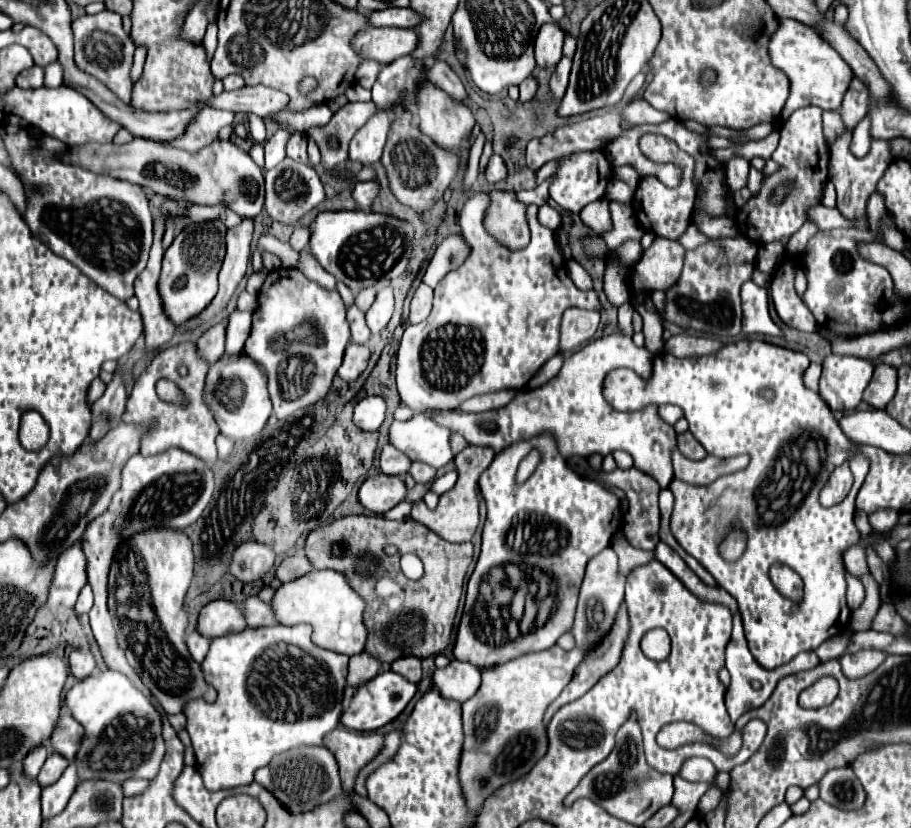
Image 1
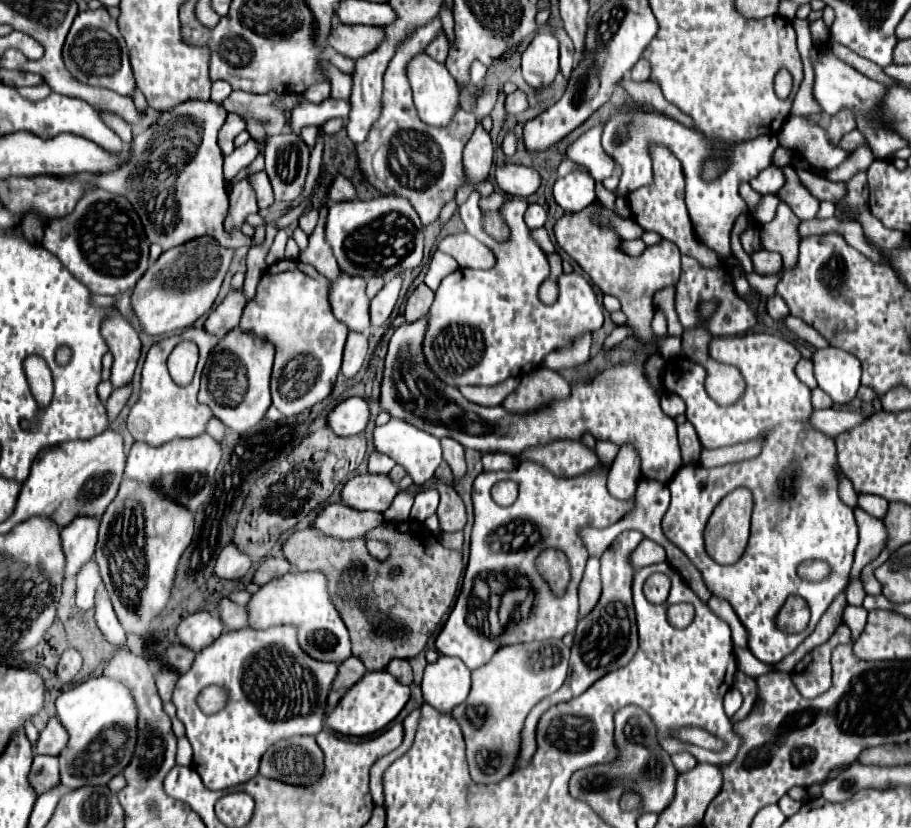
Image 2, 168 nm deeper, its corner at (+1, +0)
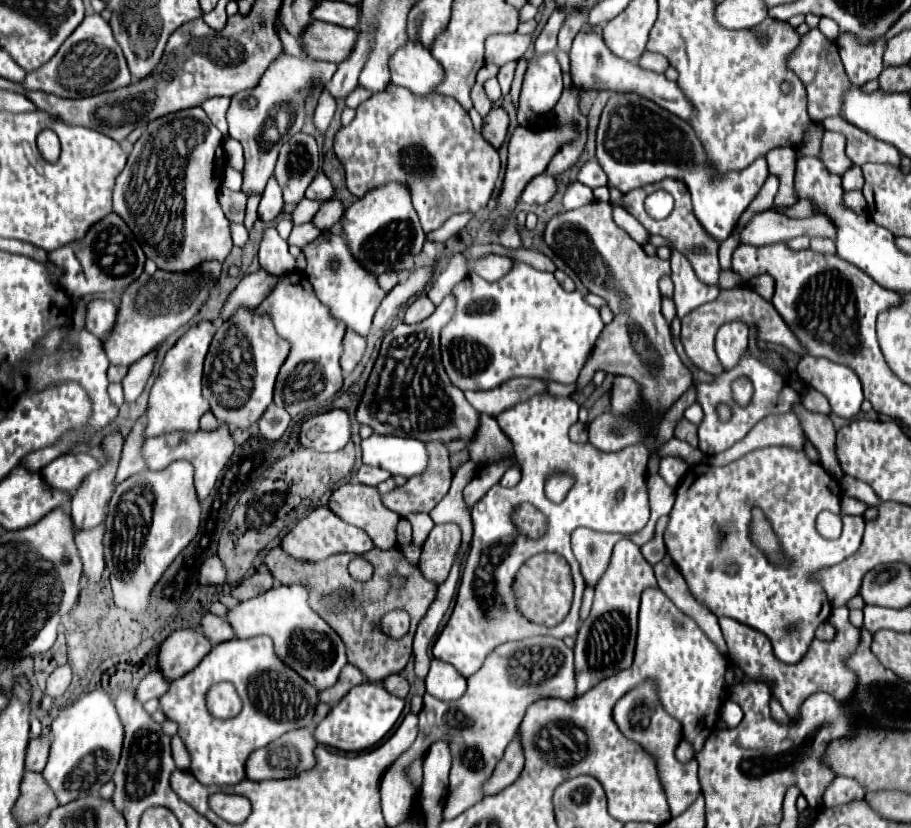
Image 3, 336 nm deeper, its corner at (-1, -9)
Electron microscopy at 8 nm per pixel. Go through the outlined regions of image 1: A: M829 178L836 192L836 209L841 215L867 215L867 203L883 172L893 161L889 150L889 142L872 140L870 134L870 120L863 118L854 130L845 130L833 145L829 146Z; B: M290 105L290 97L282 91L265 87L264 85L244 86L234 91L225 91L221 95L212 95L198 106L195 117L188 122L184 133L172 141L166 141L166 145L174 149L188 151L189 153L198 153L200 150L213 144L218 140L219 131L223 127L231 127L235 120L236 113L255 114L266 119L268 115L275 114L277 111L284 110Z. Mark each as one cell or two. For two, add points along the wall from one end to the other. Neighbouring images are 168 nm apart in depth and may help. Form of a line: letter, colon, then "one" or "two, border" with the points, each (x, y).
A: two, border (852, 130), (848, 148), (856, 156), (865, 155), (869, 150), (872, 140)
B: two, border (198, 110), (204, 105), (213, 105), (235, 113)

